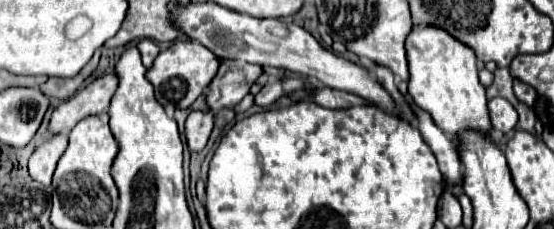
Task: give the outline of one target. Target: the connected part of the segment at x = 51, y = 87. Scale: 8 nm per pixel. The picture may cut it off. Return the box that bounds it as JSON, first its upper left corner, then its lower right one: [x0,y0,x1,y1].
[39,51,99,99]

